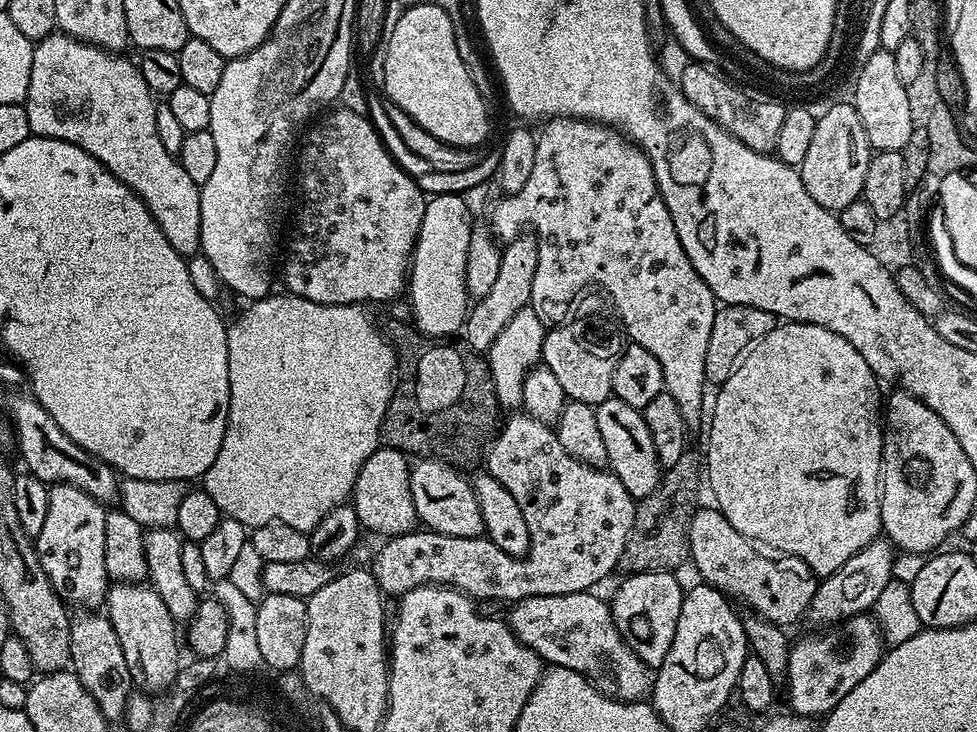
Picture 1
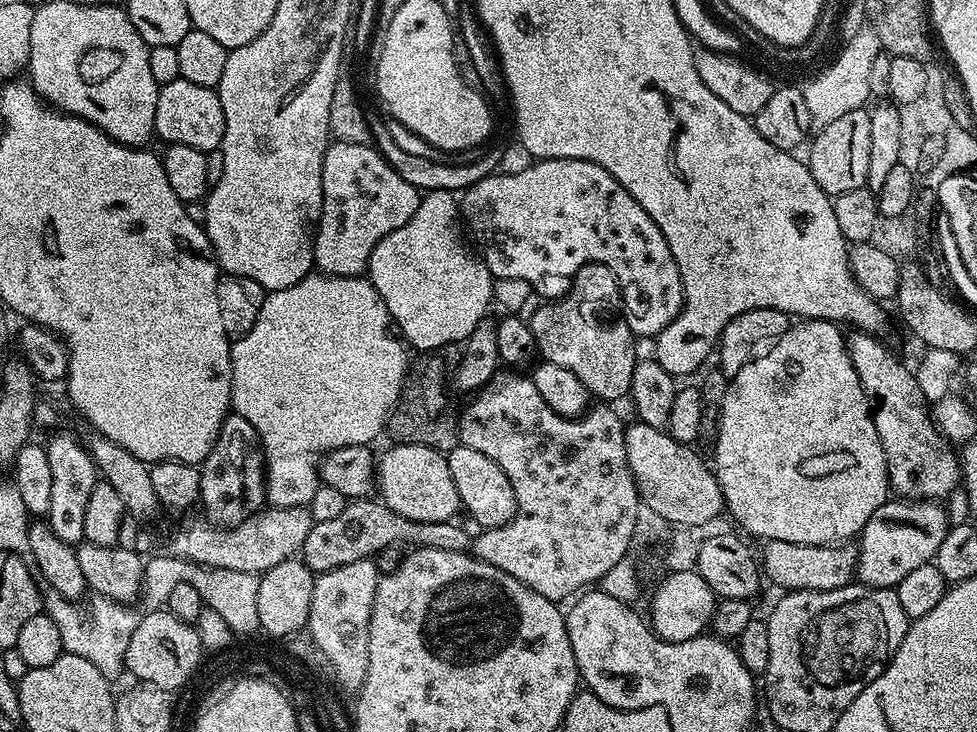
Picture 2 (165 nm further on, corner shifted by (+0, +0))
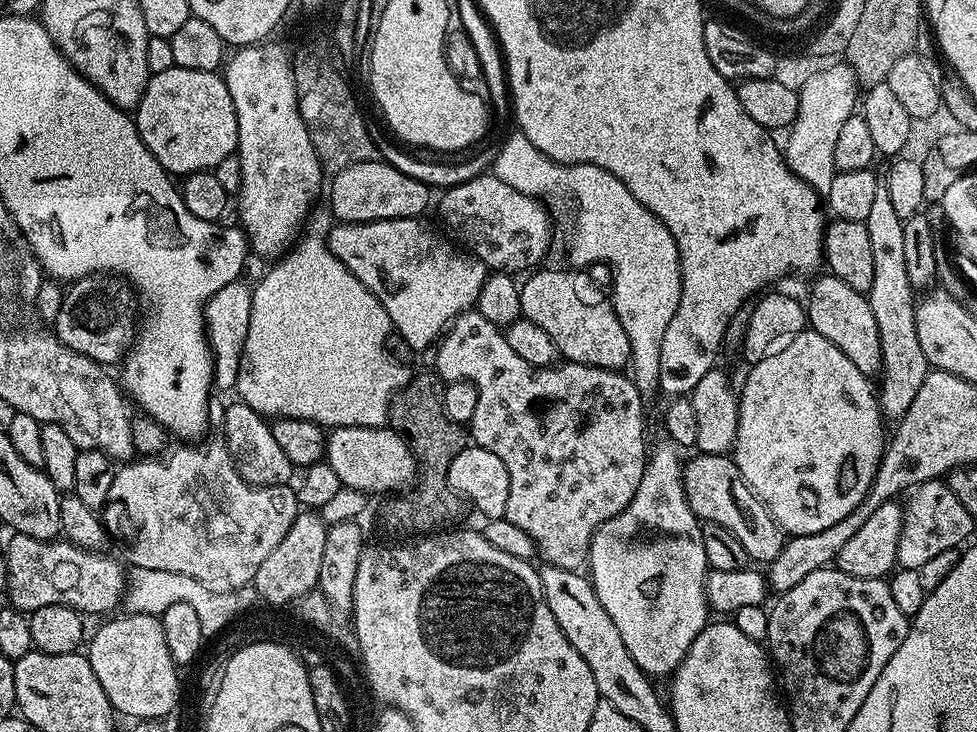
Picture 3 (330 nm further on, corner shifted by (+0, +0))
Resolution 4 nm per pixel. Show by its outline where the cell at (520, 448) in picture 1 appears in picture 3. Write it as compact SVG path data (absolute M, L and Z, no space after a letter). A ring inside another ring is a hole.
M469 310L456 317L448 325L446 331L441 335L435 345L436 365L434 371L441 380L451 382L456 380L469 380L477 388L478 404L475 407L474 416L470 423L470 440L475 447L490 450L490 454L498 454L506 466L506 474L510 474L510 498L506 498L506 510L503 519L514 522L514 526L526 530L530 538L536 544L537 553L549 564L562 566L563 568L579 569L588 559L588 547L592 544L592 536L610 518L614 518L634 498L638 490L638 482L642 482L644 465L650 455L649 449L644 449L644 404L645 399L636 388L631 375L623 371L615 372L598 366L586 366L585 364L574 364L571 362L557 362L551 368L539 368L530 366L523 358L518 358L506 342L503 331L494 326L478 310Z

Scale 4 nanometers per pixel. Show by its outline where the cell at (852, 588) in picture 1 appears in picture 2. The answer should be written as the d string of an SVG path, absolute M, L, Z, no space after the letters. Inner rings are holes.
M890 498L874 514L860 531L856 553L855 579L867 588L895 588L906 574L918 570L918 566L933 563L942 538L946 538L950 521L945 505L934 500L909 500Z

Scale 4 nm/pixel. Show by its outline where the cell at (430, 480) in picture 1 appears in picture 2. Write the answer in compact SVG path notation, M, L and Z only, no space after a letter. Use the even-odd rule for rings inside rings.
M421 444L391 445L392 449L378 460L378 496L390 510L410 518L414 522L446 522L455 521L456 512L461 511L458 489L454 486L454 478L450 478L450 466L447 455L437 448Z

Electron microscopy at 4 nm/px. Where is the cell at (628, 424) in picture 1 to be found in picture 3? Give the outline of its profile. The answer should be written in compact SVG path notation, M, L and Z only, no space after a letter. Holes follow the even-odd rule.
M696 454L692 461L687 461L684 469L684 489L690 502L690 510L697 520L730 530L730 534L734 534L734 538L742 542L749 561L767 562L773 560L782 550L786 541L784 529L777 526L770 510L766 510L763 502L752 493L731 455Z

